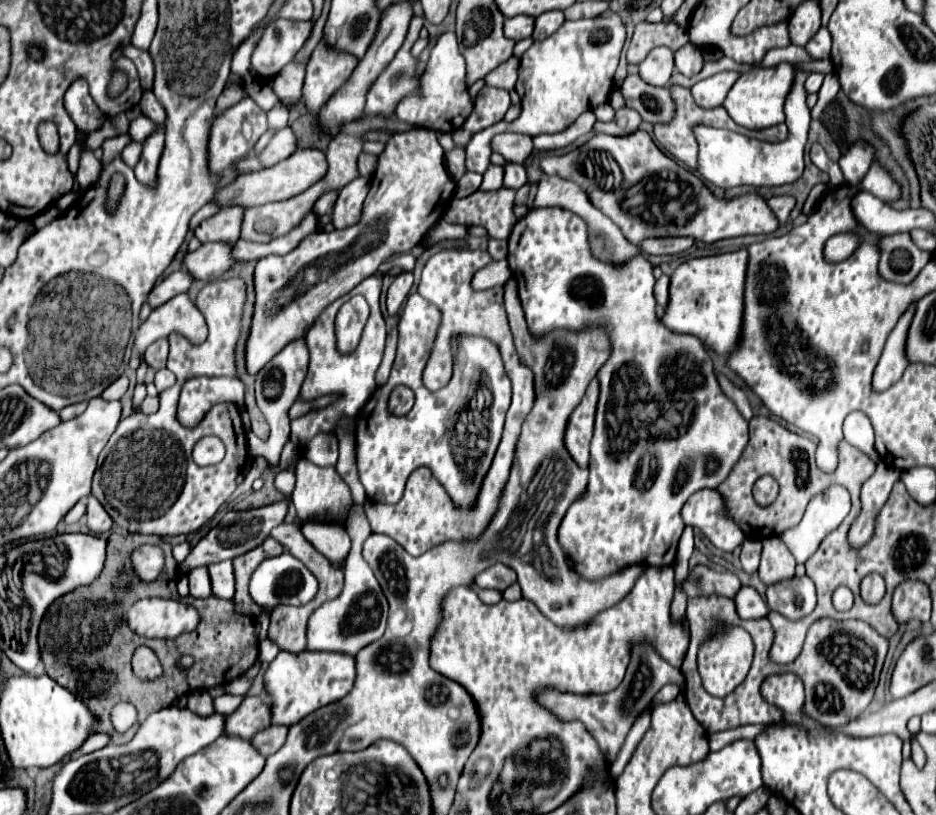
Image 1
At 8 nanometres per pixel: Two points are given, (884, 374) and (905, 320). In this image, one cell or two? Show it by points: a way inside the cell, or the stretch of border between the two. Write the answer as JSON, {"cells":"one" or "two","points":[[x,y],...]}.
{"cells":"one","points":[[894,347]]}

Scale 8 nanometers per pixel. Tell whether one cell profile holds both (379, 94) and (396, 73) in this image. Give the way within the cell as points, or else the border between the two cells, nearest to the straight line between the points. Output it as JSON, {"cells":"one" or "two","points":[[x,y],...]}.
{"cells":"one","points":[[385,81]]}

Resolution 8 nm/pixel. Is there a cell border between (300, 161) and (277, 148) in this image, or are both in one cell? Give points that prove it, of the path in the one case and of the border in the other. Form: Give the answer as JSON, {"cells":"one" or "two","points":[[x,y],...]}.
{"cells":"two","points":[[242,173],[275,166],[275,164],[279,164],[279,162],[292,156],[298,148]]}

